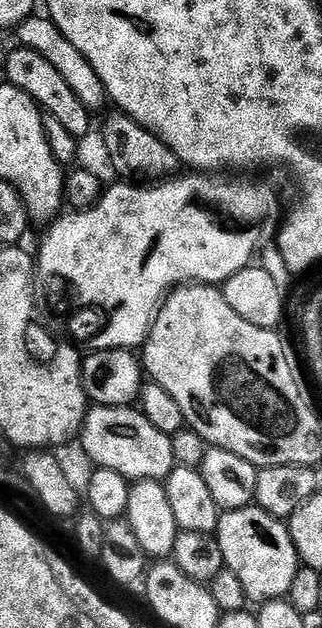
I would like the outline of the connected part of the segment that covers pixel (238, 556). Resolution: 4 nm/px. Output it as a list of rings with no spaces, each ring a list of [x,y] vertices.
[[[256,507],[230,509],[222,512],[215,536],[219,548],[223,551],[226,569],[235,571],[235,576],[243,582],[243,591],[247,591],[250,602],[280,601],[288,594],[299,568],[299,558],[295,543],[289,534],[289,526],[282,518],[267,515],[267,511]]]

